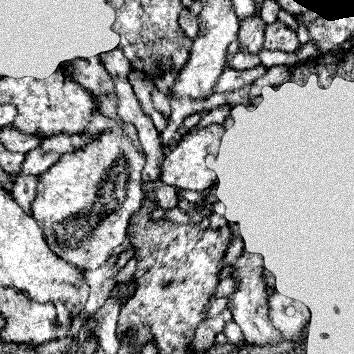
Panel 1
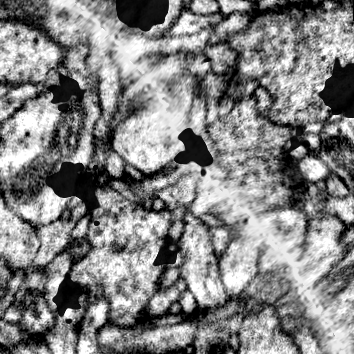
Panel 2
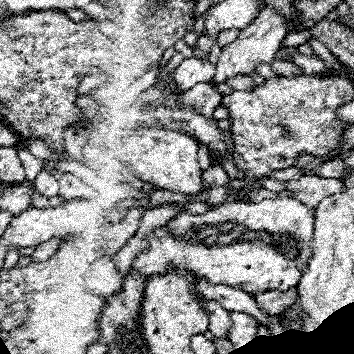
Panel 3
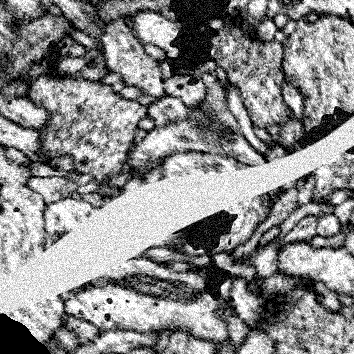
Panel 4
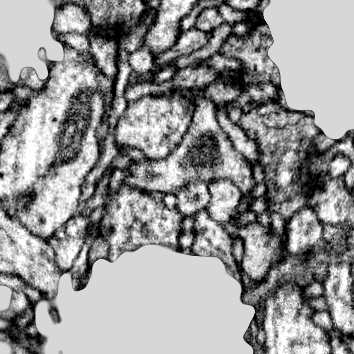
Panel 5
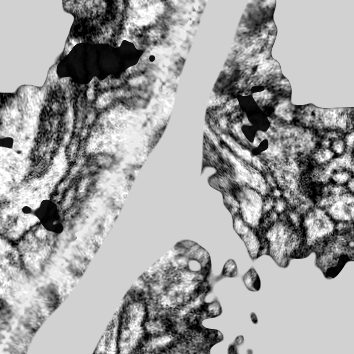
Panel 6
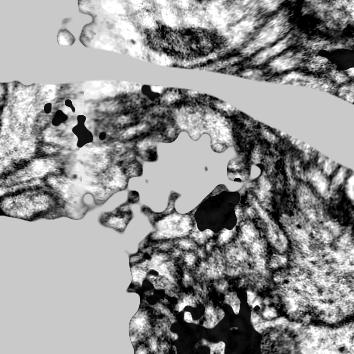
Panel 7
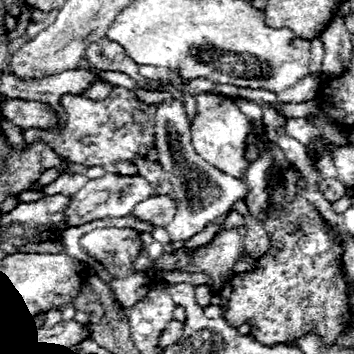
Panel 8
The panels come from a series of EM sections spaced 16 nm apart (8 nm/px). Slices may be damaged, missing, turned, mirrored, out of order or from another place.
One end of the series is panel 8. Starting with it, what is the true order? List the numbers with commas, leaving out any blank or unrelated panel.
8, 7, 6, 5, 4, 3, 2, 1

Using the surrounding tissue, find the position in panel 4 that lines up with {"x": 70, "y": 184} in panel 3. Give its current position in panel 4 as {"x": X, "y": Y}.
{"x": 306, "y": 225}

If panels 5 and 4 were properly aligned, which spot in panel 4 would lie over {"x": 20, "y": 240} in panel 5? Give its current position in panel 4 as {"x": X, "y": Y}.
{"x": 30, "y": 223}

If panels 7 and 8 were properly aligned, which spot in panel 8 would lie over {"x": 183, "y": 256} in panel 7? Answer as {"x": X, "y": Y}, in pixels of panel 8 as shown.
{"x": 149, "y": 242}

